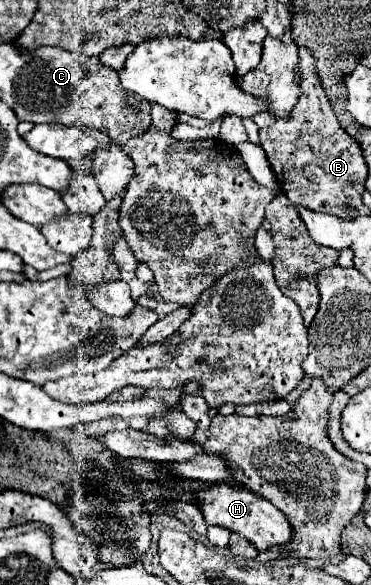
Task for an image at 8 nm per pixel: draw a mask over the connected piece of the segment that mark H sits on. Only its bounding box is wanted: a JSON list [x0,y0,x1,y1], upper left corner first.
[198,482,294,552]

